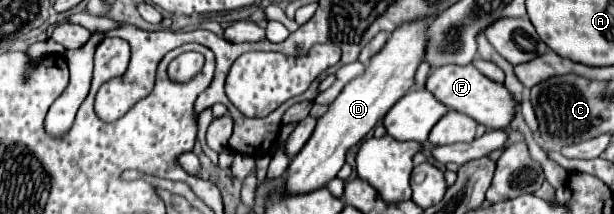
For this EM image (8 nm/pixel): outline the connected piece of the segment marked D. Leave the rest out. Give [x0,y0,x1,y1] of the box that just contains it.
[281,23,425,195]

